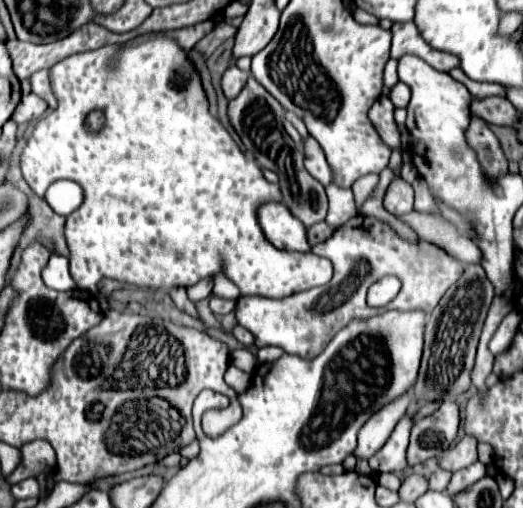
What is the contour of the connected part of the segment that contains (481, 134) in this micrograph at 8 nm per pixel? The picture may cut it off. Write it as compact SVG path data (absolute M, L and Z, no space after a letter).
M473 115L467 135L469 143L473 143L473 149L477 151L477 157L481 159L481 165L485 167L485 173L489 173L489 179L503 175L507 171L507 157L489 125L481 117Z

